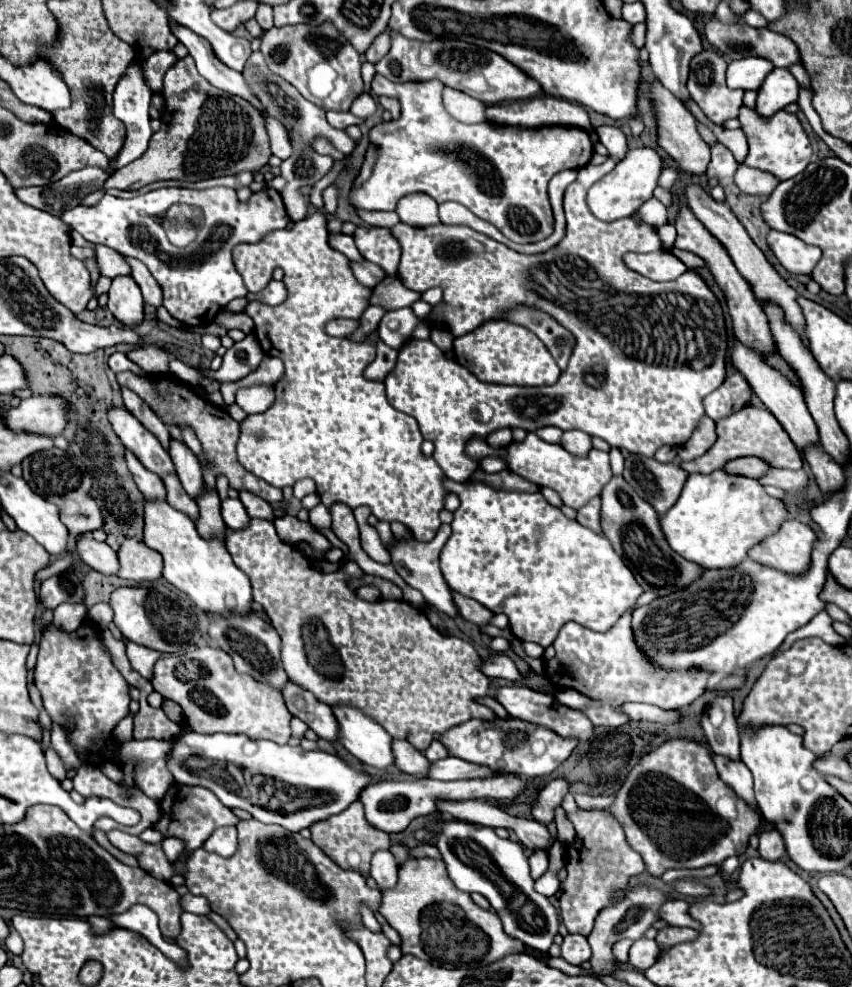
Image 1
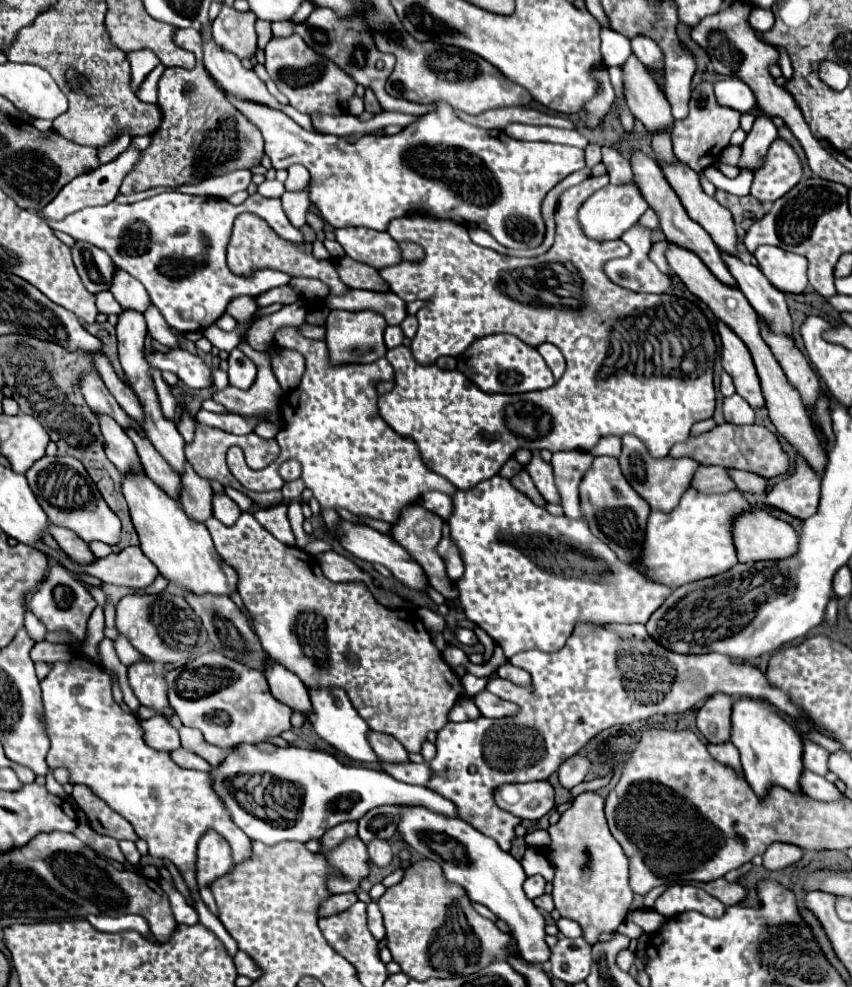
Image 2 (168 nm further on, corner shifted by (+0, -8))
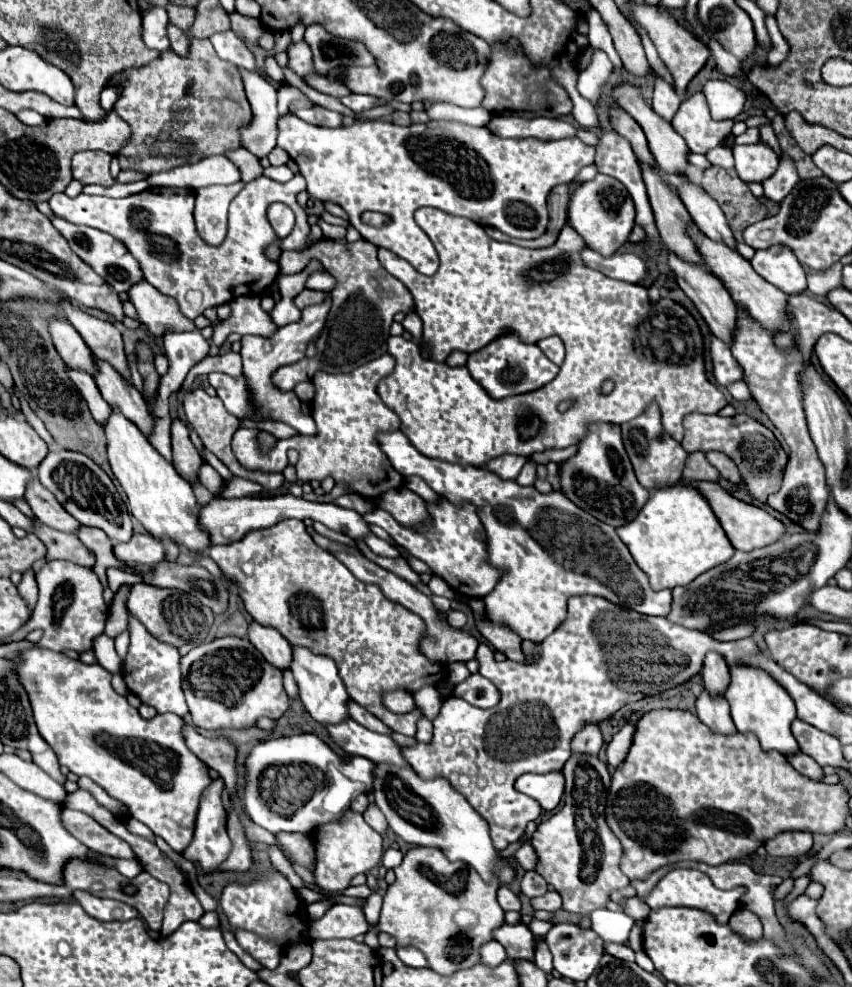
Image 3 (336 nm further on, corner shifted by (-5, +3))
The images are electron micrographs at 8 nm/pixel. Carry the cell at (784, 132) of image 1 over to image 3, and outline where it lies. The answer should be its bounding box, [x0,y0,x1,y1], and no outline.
[764,154,798,202]

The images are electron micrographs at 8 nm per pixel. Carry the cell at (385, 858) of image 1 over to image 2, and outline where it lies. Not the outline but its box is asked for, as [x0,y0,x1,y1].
[367,839,391,867]

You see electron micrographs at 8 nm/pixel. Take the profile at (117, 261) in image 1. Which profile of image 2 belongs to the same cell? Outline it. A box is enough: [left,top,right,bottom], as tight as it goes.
[111,267,149,313]

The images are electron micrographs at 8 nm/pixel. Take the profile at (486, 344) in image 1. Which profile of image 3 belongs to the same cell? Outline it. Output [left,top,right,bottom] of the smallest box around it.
[466,334,558,400]

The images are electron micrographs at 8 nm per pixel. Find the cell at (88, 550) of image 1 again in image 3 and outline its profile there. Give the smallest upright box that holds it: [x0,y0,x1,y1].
[24,476,78,534]

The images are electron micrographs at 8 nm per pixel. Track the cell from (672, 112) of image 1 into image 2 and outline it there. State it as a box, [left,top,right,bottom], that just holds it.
[623,55,675,135]

